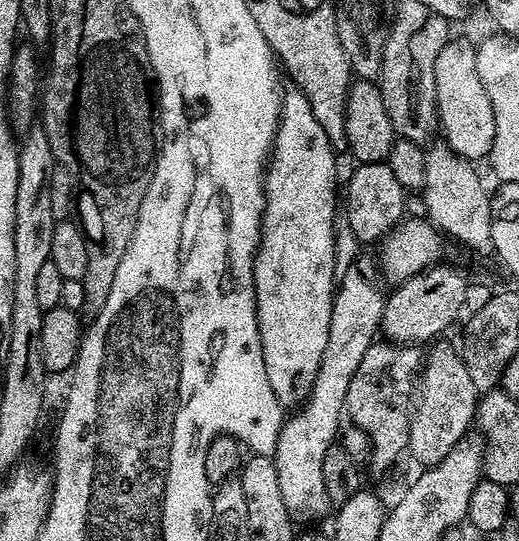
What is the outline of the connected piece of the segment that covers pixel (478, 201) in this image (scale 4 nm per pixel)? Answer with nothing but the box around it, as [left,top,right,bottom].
[422,144,493,256]

